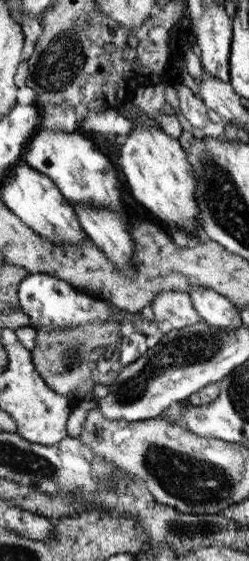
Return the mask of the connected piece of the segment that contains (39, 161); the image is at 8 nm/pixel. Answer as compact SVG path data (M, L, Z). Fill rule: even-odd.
M41 125L41 131L33 136L28 151L25 151L24 161L31 164L36 171L51 177L70 204L92 203L92 205L102 205L119 211L121 209L121 189L119 189L117 169L103 153L99 153L93 147L89 139L81 137L81 134L80 129L76 132L61 130L53 132L53 129Z

